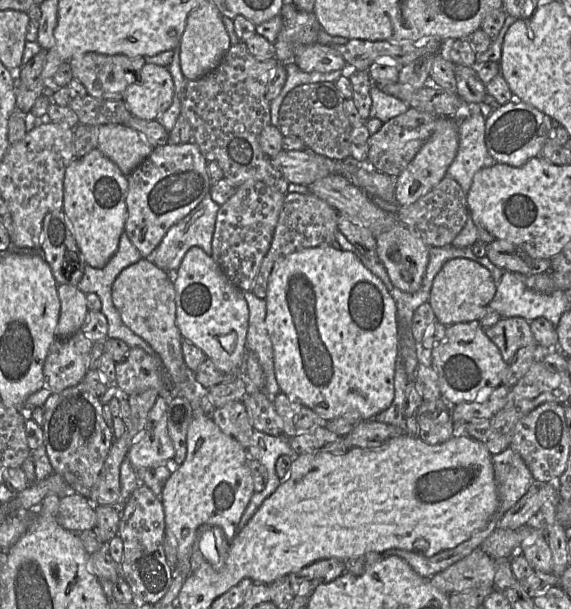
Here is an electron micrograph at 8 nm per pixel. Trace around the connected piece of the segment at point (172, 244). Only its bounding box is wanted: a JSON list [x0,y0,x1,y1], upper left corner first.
[146,193,220,282]

